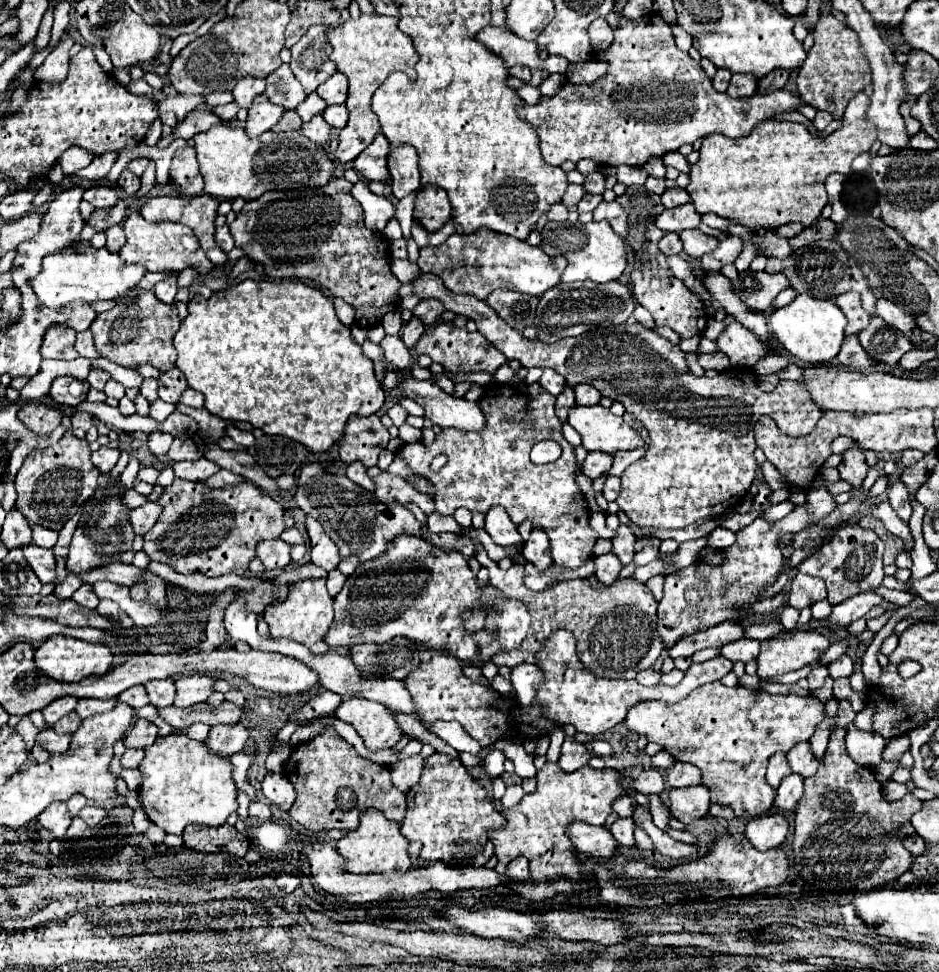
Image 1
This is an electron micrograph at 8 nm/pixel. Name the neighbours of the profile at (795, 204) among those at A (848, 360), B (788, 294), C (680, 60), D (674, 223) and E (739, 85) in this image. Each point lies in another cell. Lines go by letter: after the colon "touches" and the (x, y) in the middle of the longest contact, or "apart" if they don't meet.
A: apart
B: apart
C: touches (737, 137)
D: touches (694, 208)
E: apart

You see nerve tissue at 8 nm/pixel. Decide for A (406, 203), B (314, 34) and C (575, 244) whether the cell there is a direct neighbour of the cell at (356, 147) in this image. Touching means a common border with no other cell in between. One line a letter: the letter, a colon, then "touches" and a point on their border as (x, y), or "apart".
A: apart
B: touches (331, 49)
C: apart

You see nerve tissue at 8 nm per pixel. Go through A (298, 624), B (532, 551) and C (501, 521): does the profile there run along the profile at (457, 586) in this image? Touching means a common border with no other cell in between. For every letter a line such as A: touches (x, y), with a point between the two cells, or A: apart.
A: touches (328, 631)
B: apart
C: apart

